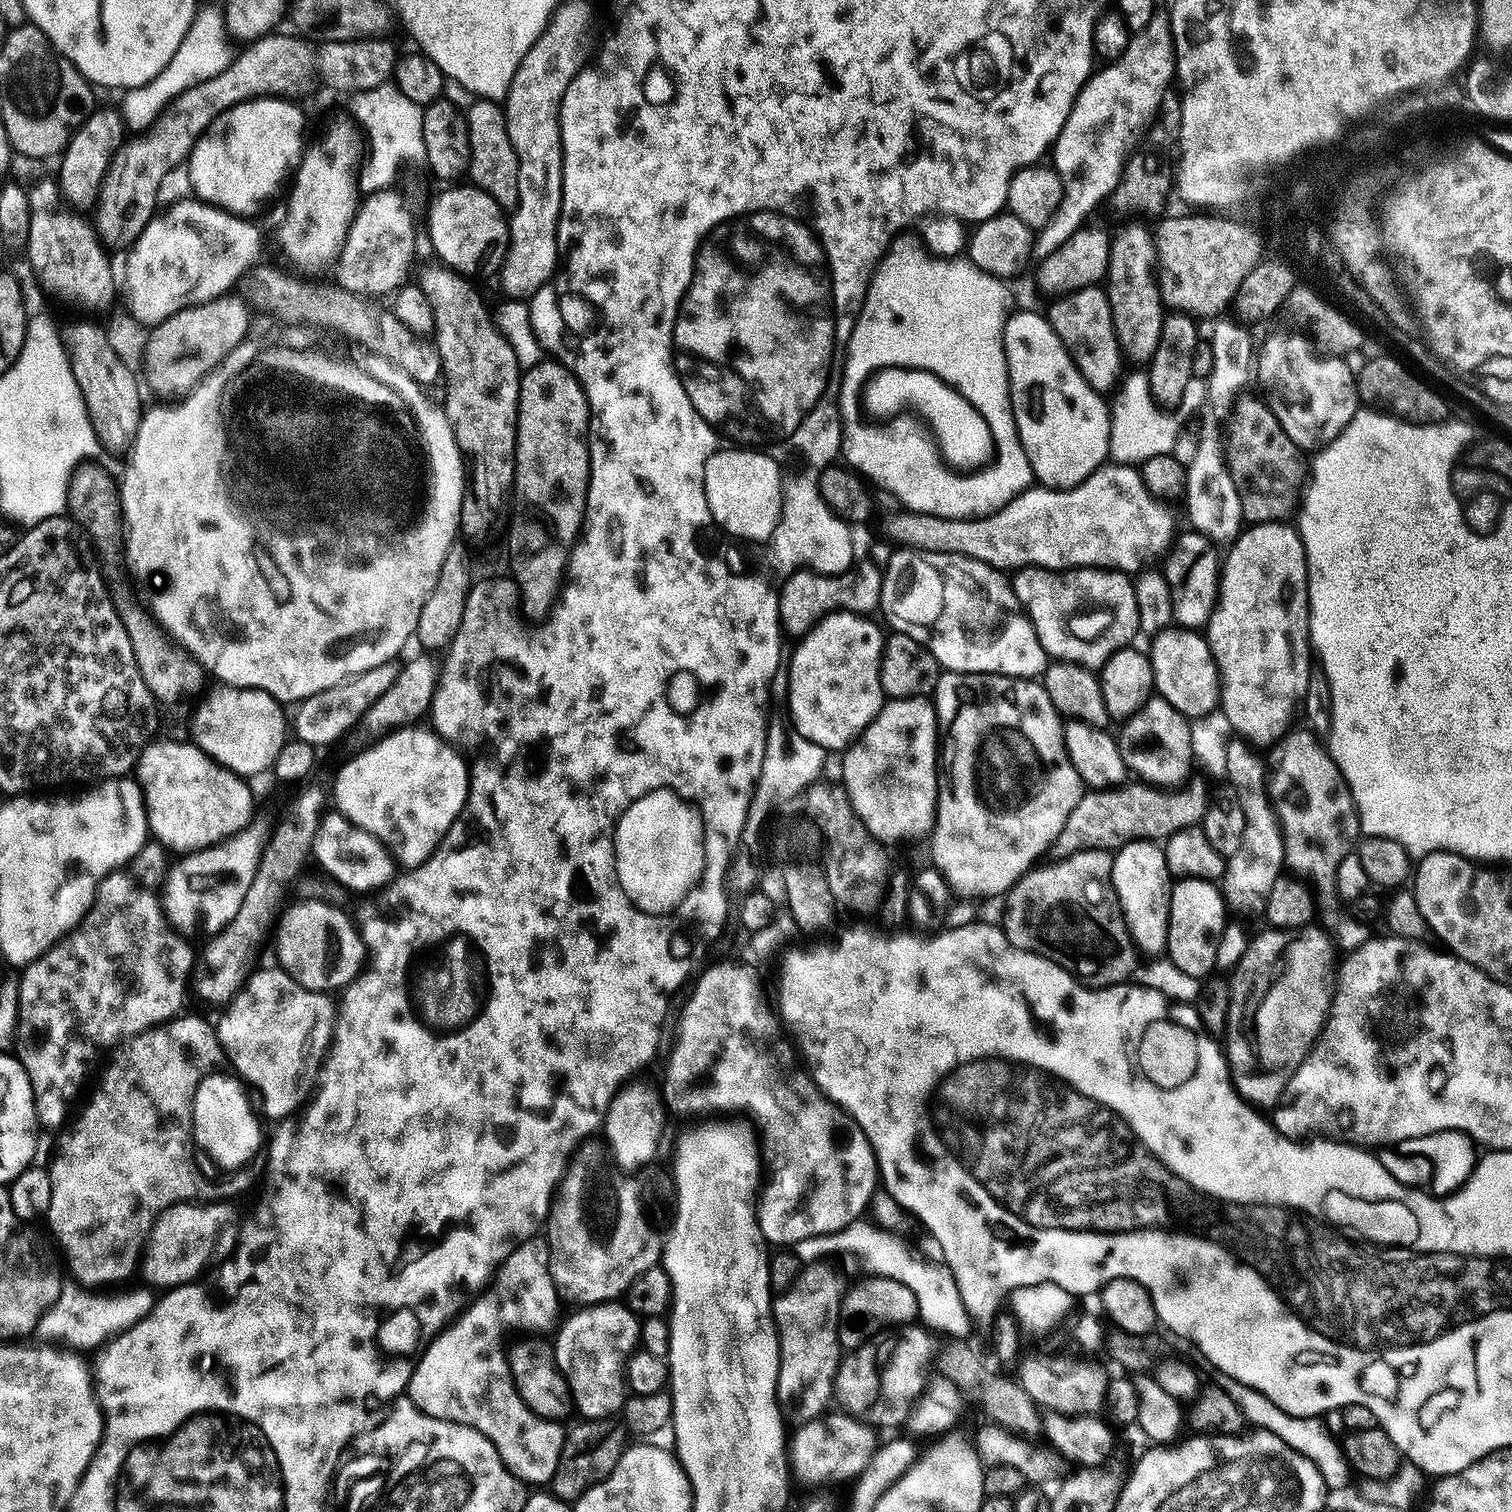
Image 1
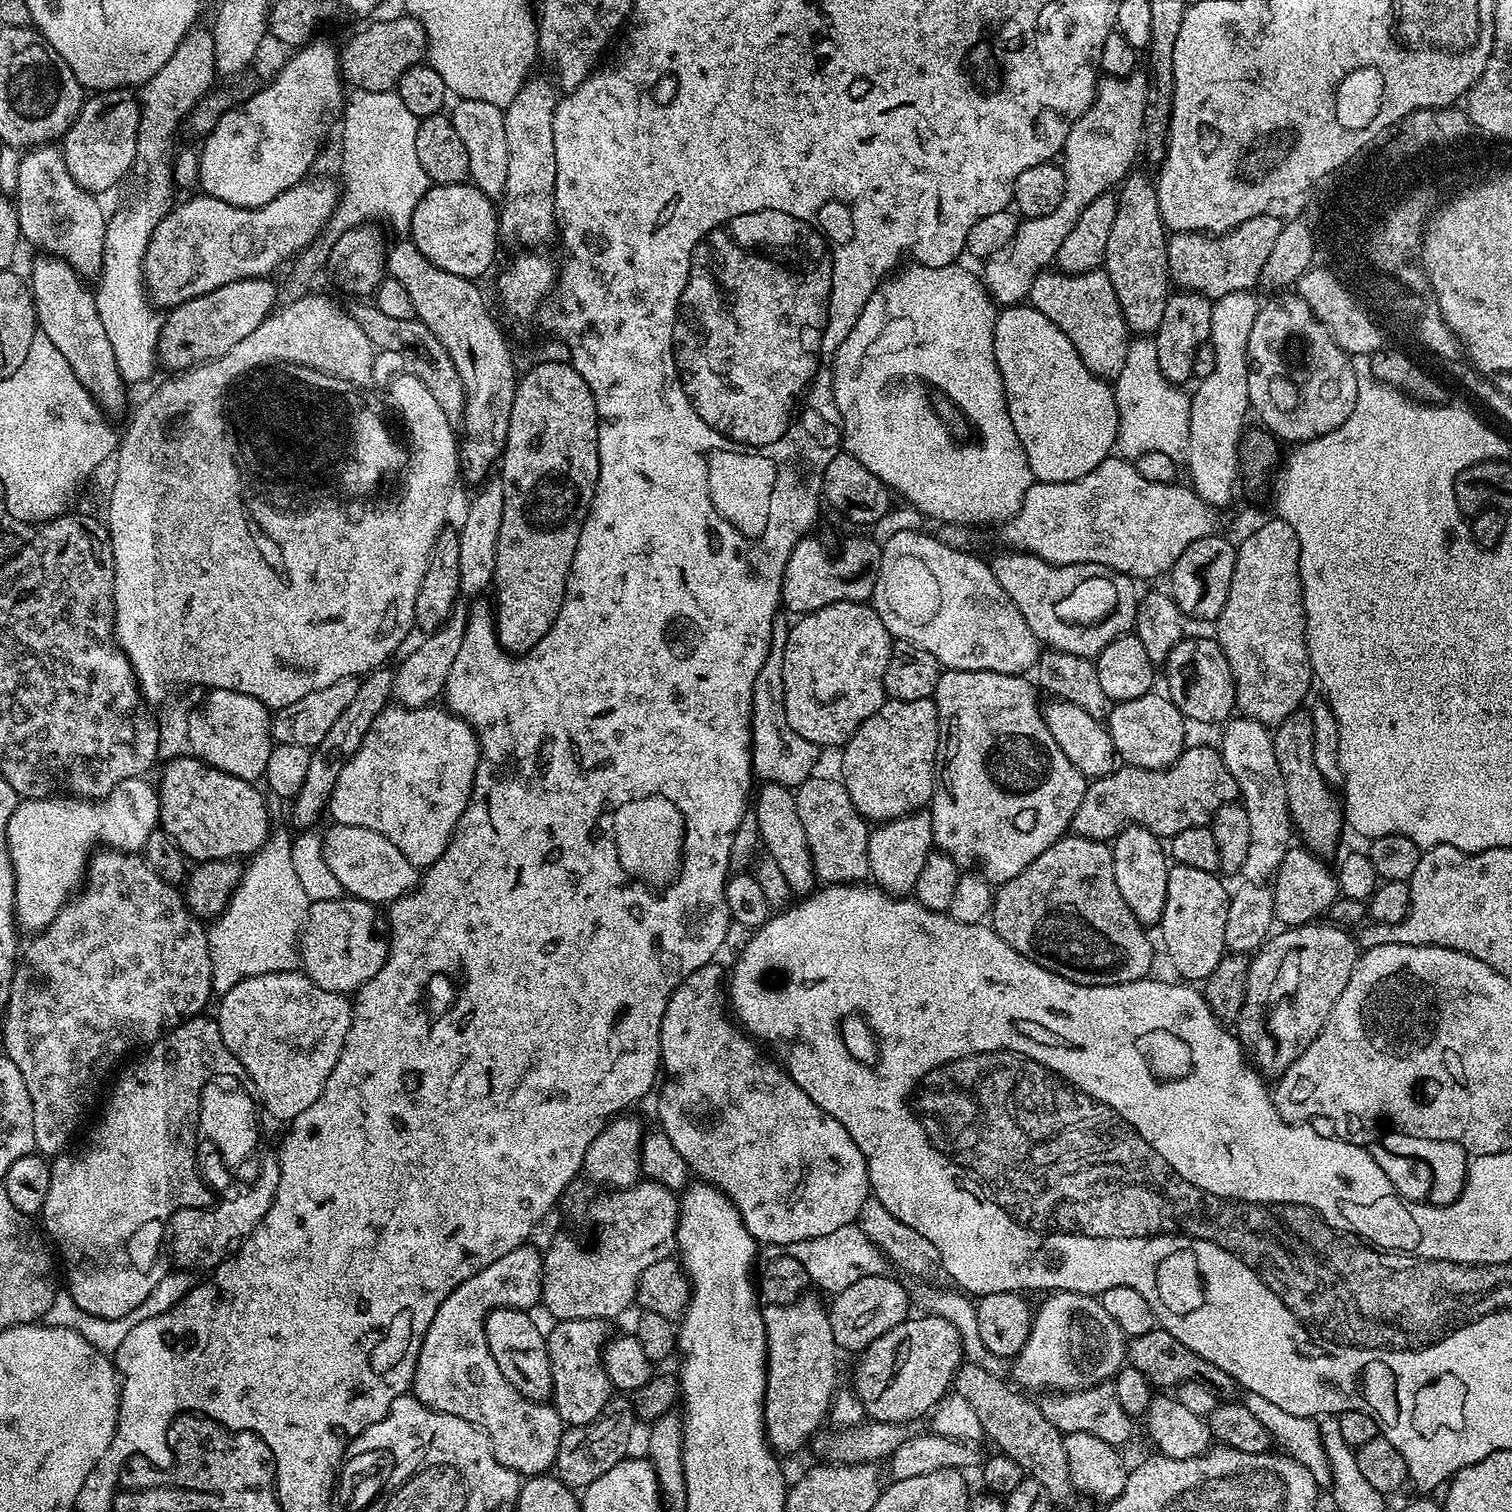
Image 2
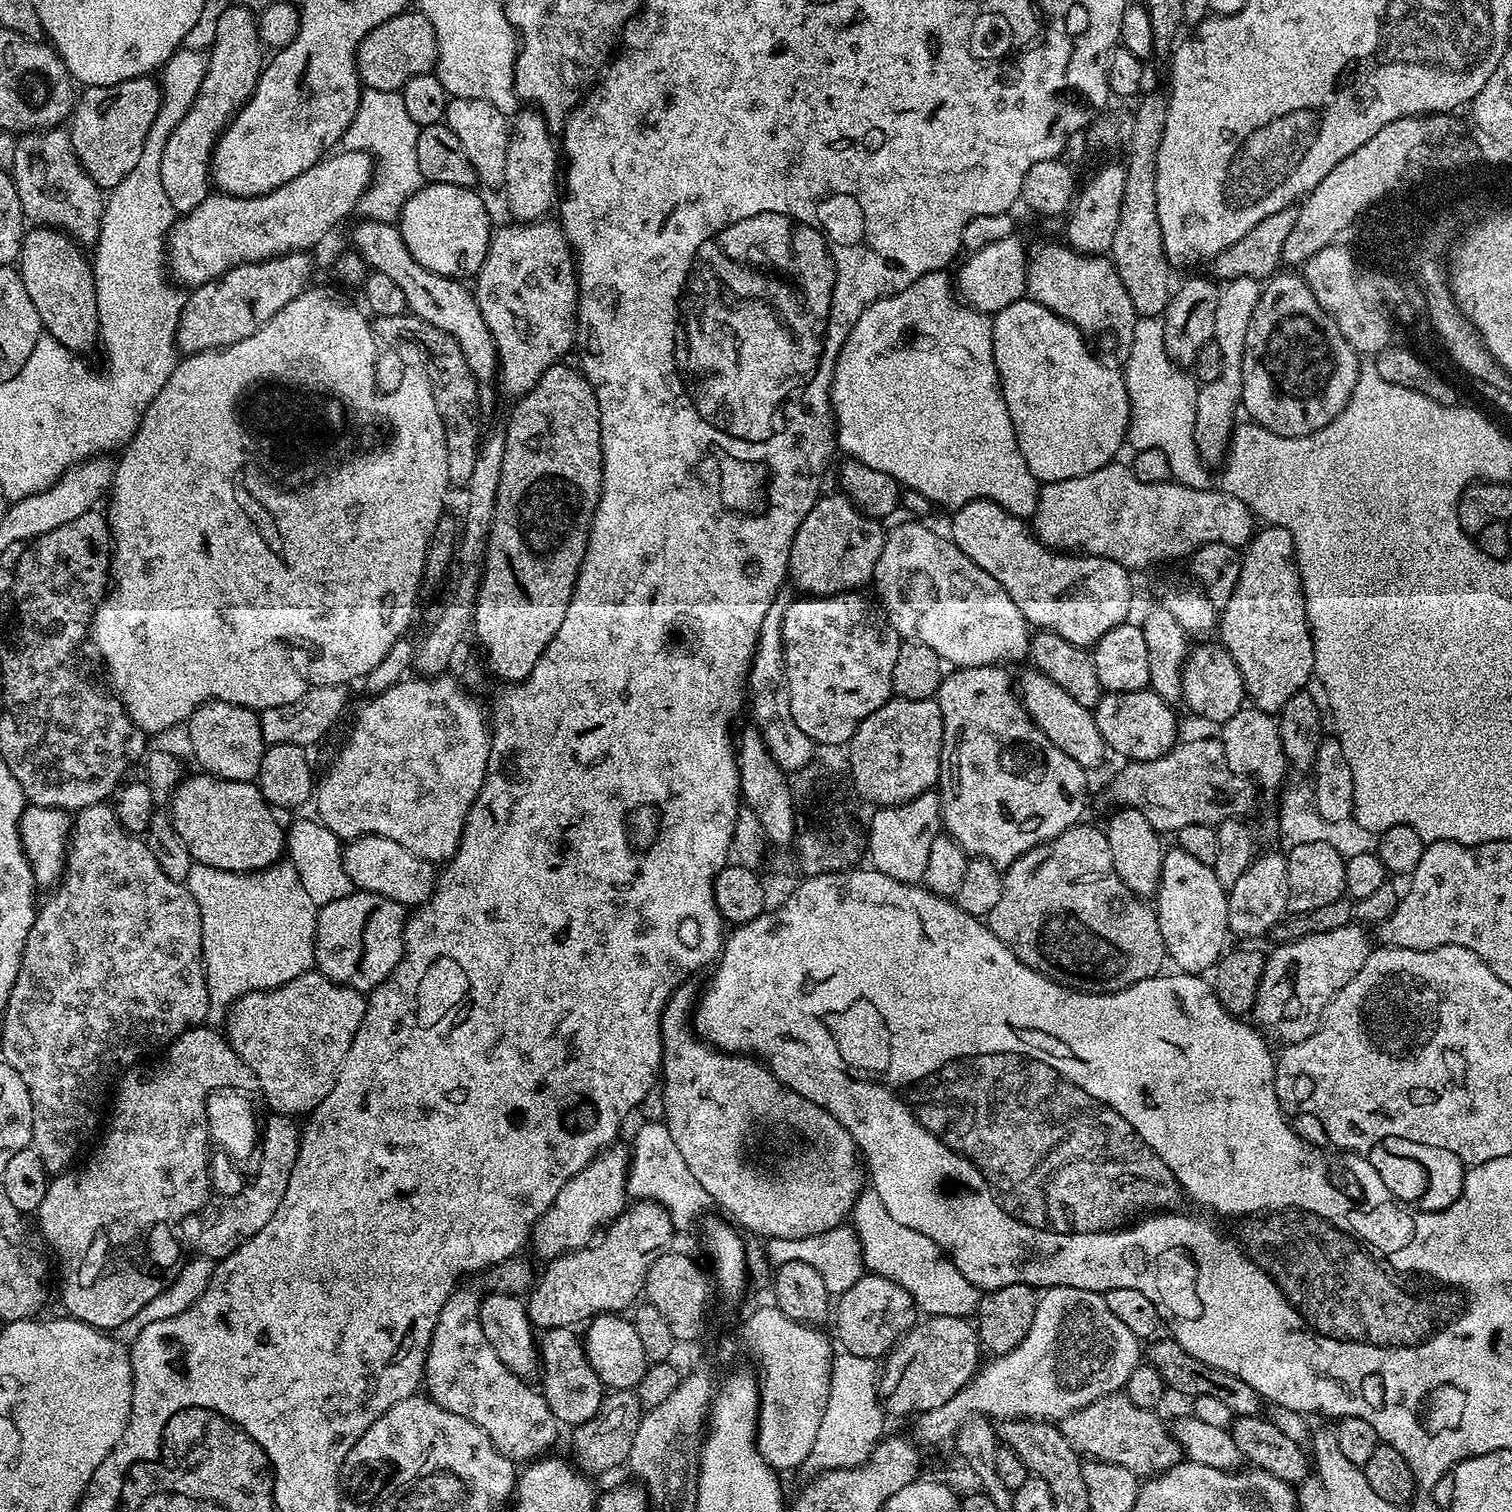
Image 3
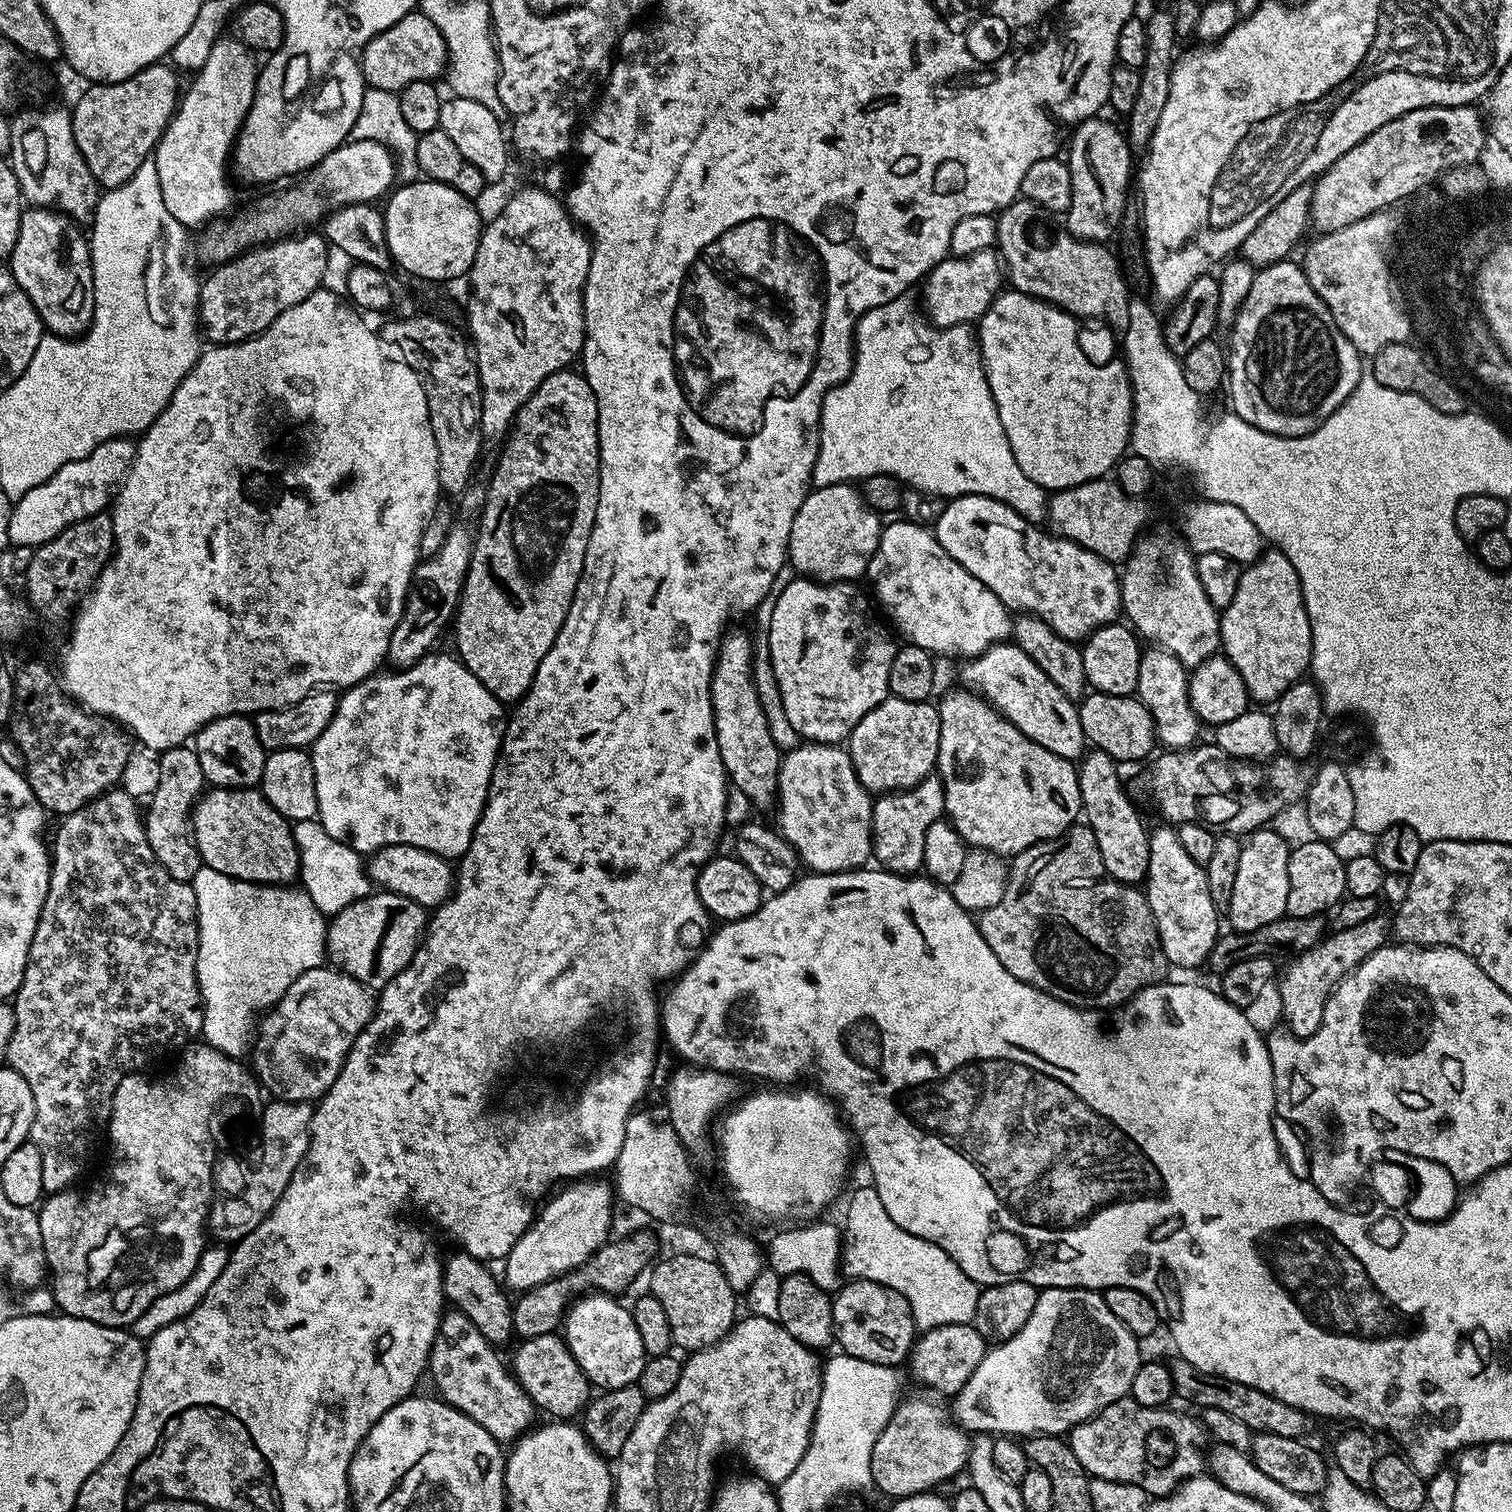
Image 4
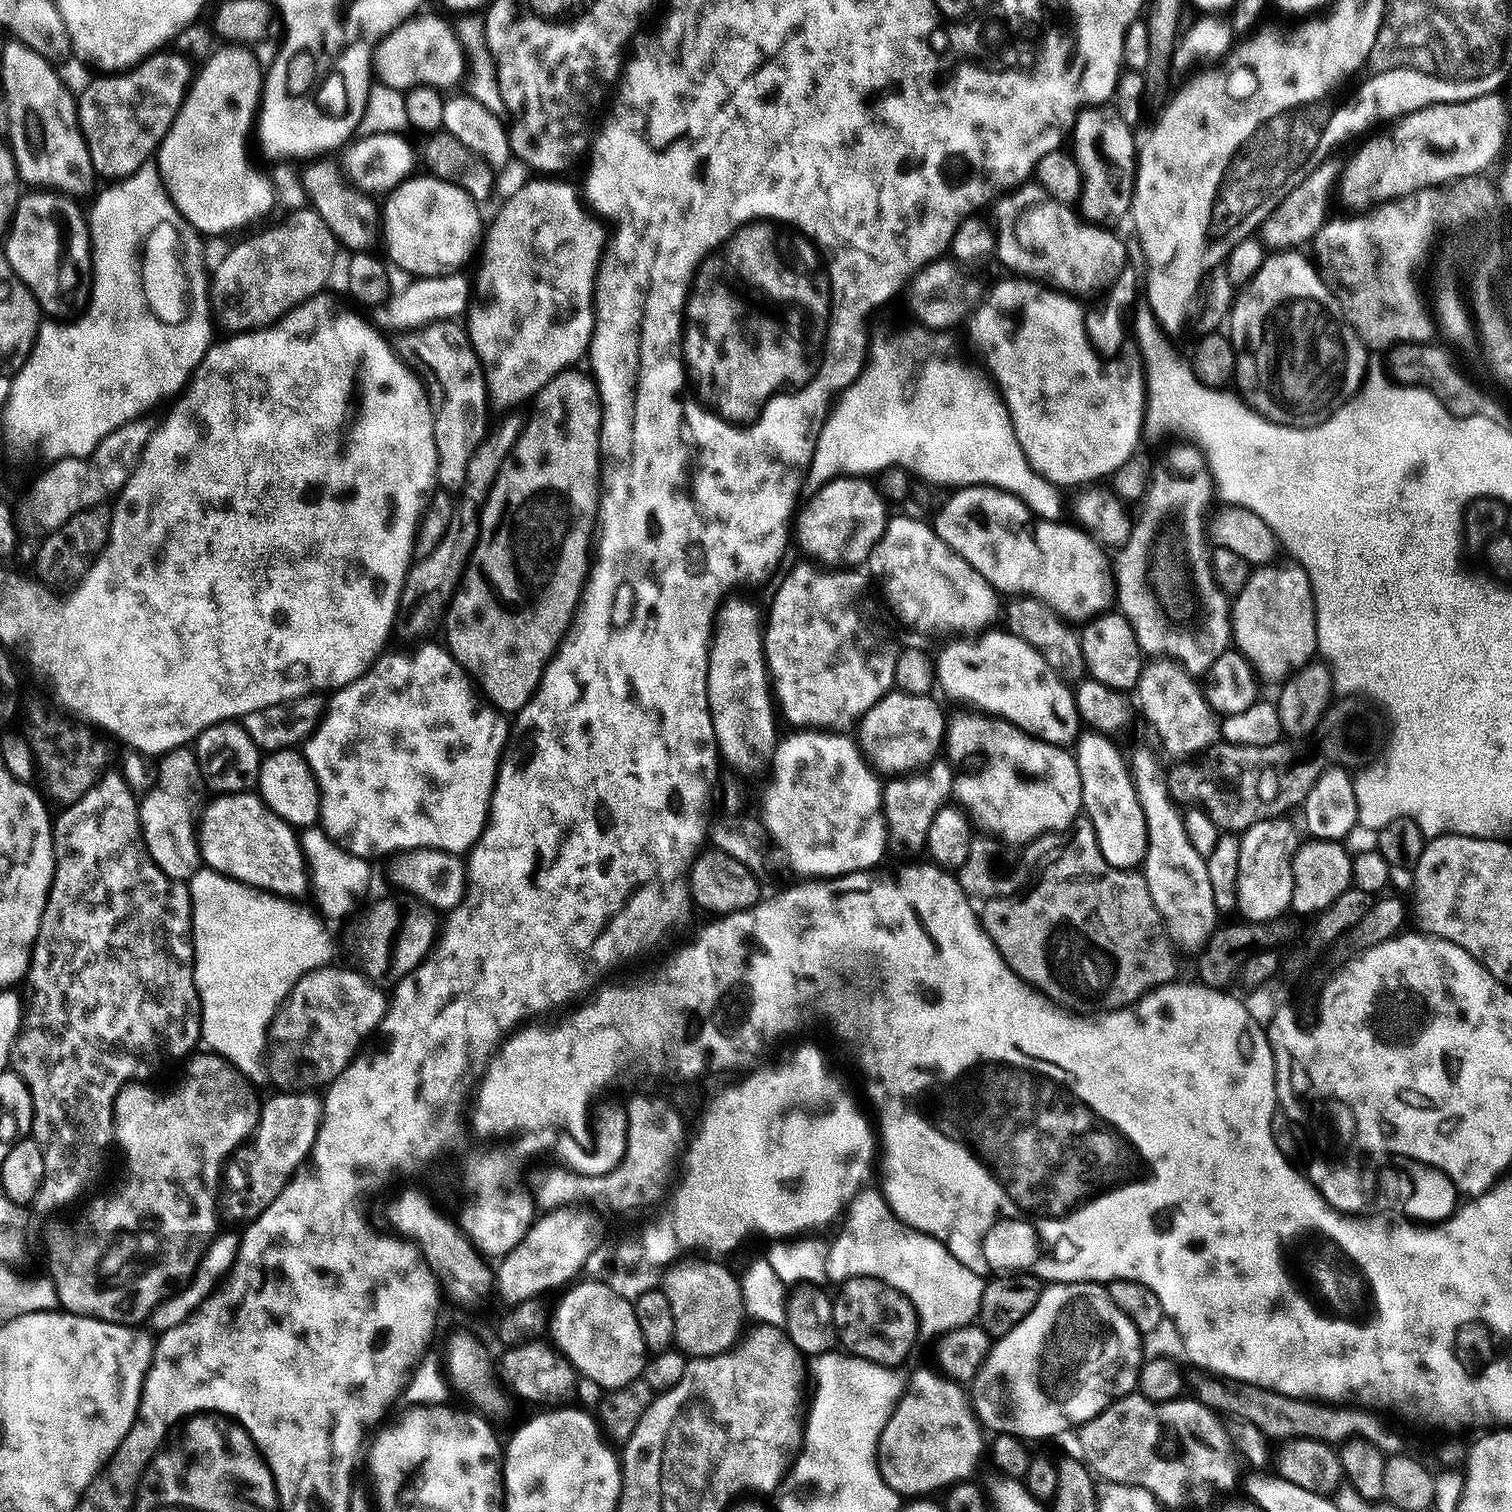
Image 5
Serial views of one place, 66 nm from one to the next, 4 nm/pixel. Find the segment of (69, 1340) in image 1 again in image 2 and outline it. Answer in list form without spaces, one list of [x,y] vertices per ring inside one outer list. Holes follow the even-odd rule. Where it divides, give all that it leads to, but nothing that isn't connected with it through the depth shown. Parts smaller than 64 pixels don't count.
[[[188,1270],[175,1271],[163,1273],[160,1276],[158,1286],[154,1286],[154,1290],[150,1290],[150,1298],[146,1298],[146,1302],[142,1302],[142,1306],[130,1310],[130,1314],[126,1314],[122,1318],[114,1318],[113,1320],[86,1314],[74,1302],[74,1298],[67,1290],[57,1291],[50,1310],[43,1318],[43,1323],[55,1328],[74,1330],[78,1334],[82,1334],[82,1338],[86,1338],[86,1342],[95,1345],[100,1352],[114,1354],[118,1350],[118,1346],[122,1346],[122,1338],[126,1338],[126,1334],[130,1334],[130,1330],[134,1330],[134,1326],[138,1326],[138,1322],[146,1322],[146,1318],[154,1318],[158,1314],[168,1312],[182,1298],[186,1298],[186,1294],[194,1286],[194,1279],[192,1280],[193,1273]]]

